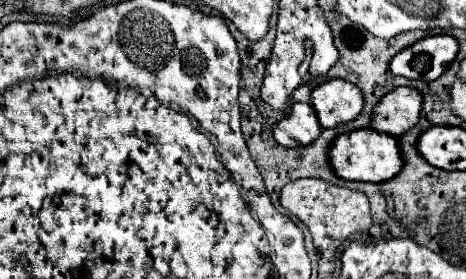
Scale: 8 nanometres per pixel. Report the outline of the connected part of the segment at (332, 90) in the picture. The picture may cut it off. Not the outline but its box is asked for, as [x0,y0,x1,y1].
[311,78,363,128]

